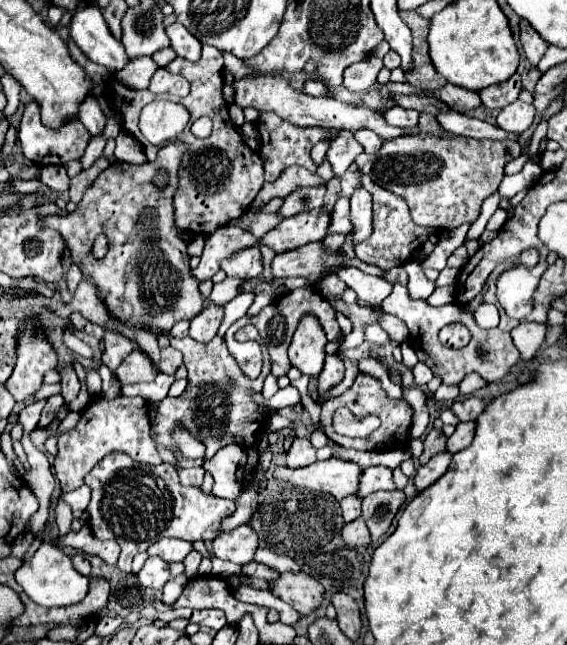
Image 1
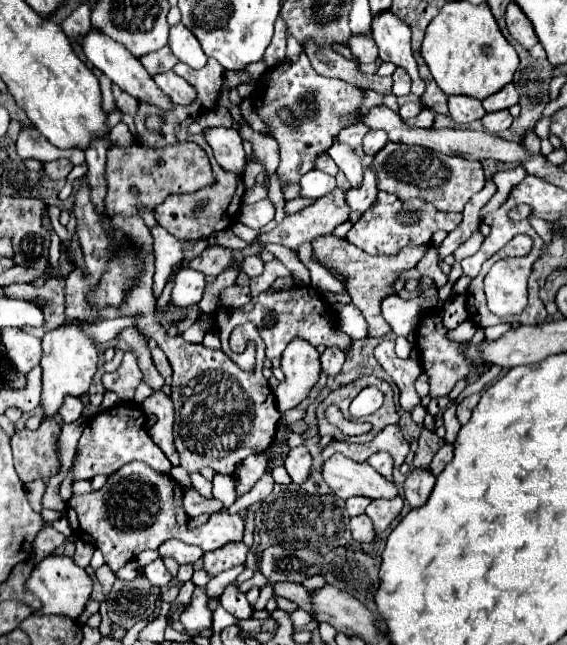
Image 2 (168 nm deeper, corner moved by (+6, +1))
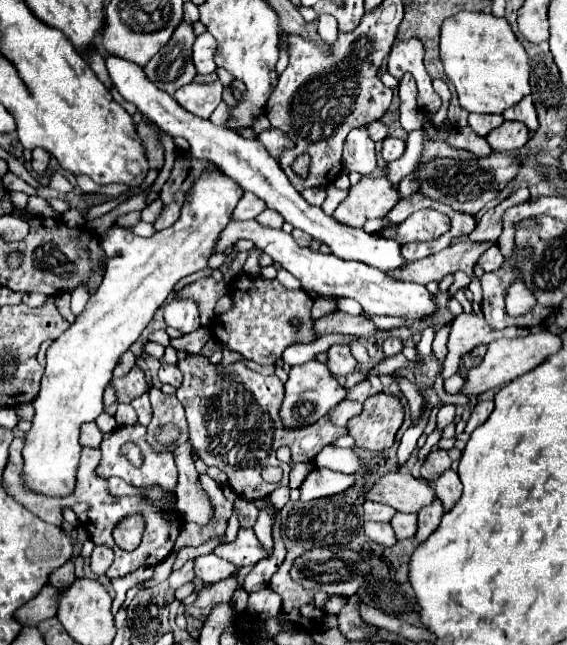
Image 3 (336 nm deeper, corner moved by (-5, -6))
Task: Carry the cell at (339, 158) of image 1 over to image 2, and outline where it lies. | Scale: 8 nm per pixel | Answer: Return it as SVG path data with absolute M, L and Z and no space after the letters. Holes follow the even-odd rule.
M363 124L347 126L337 136L333 136L333 142L335 144L347 144L349 148L357 148L357 146L361 146L361 140L367 132L369 132L369 128L363 128Z

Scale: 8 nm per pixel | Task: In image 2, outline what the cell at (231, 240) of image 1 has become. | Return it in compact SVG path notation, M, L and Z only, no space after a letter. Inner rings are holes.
M181 268L177 278L175 278L175 286L173 286L173 294L171 294L171 302L177 306L189 306L201 300L205 288L205 276L203 272L191 270L191 268Z

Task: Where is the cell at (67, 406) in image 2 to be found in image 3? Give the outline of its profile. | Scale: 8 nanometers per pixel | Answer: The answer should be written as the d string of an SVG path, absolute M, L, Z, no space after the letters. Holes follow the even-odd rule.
M84 423L84 427L80 429L80 443L84 447L92 447L98 449L102 443L102 431L96 427L96 423Z

